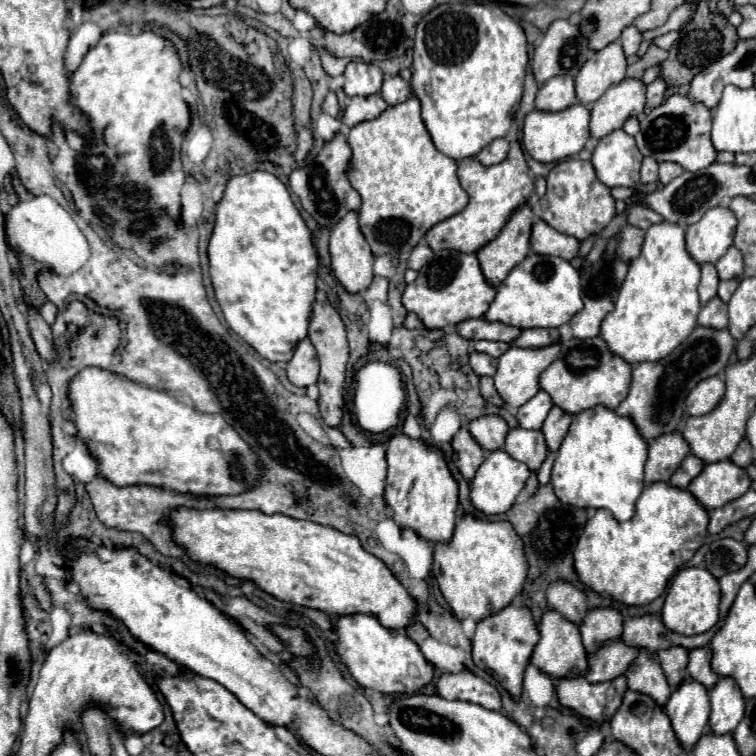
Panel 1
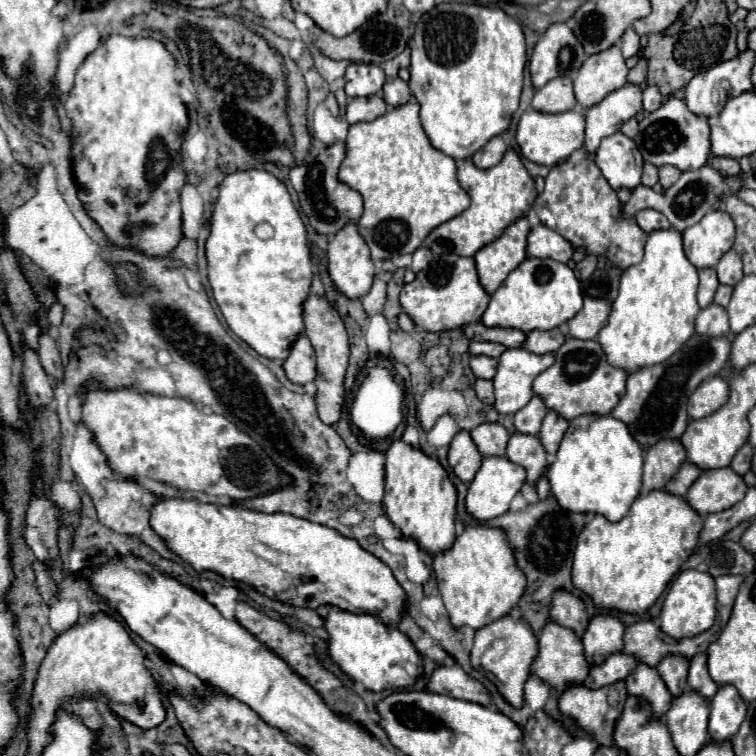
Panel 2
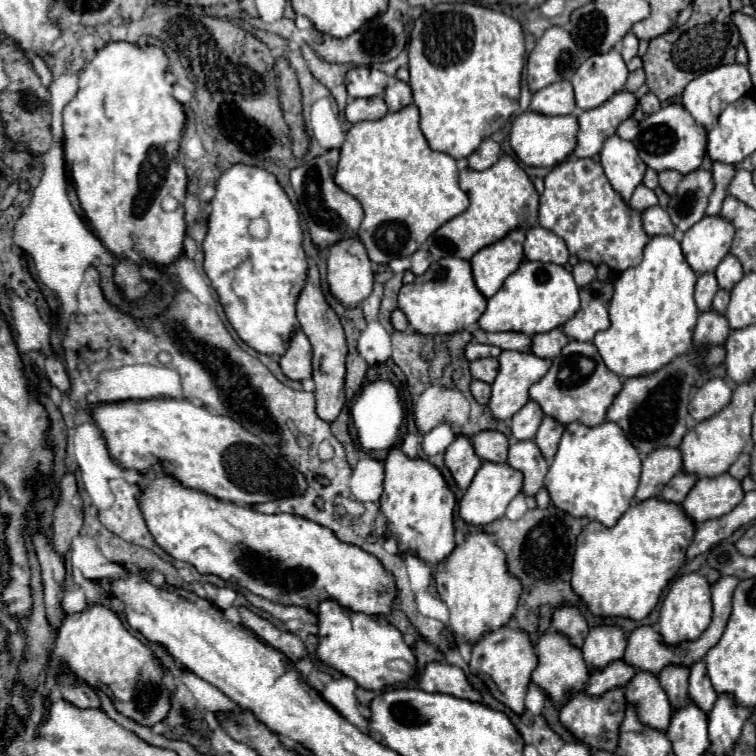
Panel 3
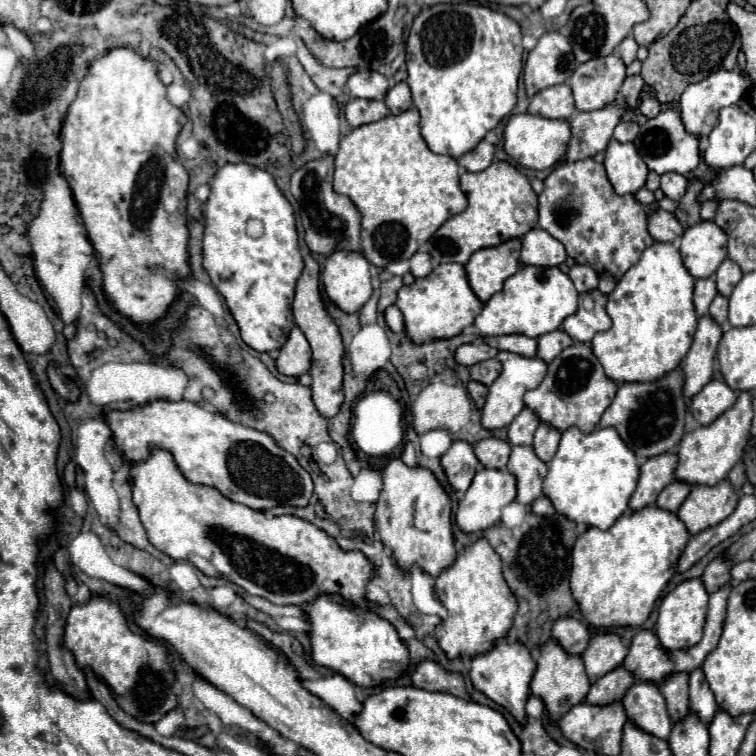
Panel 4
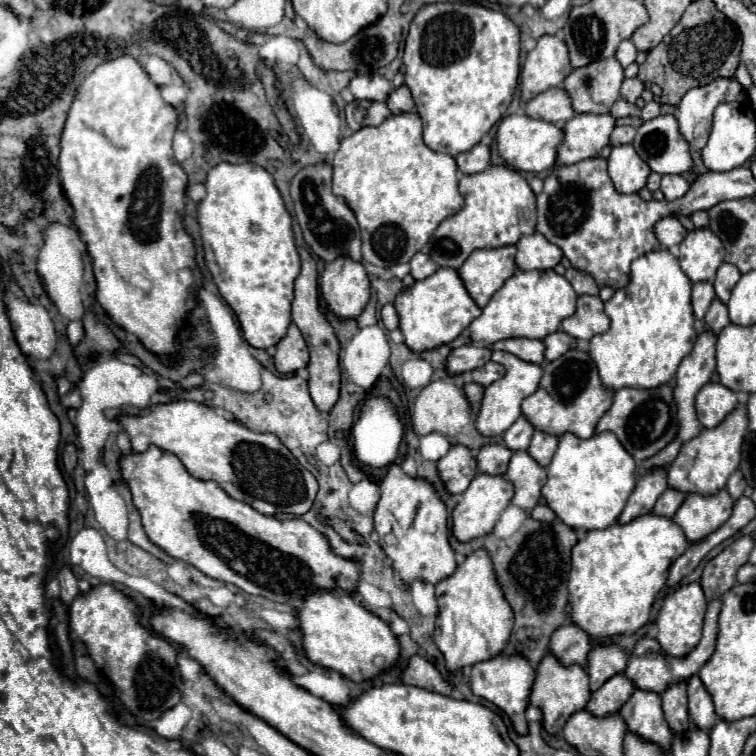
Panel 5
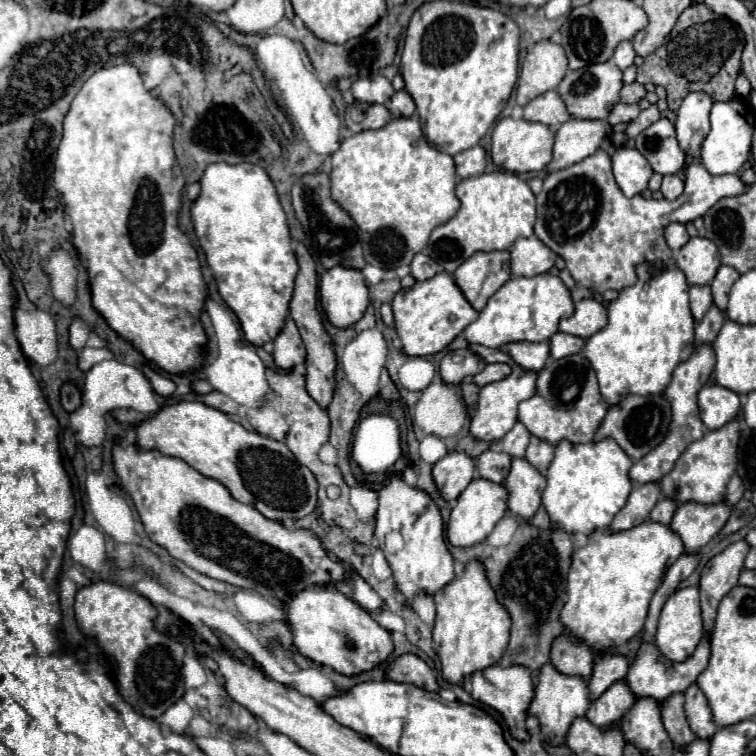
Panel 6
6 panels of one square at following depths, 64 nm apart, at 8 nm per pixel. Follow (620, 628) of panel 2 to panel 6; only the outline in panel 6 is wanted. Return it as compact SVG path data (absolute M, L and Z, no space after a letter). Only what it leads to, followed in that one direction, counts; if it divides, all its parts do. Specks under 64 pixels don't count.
M598 654L594 660L592 668L592 678L590 678L590 698L596 700L612 680L624 680L628 672L628 660L626 656L620 654Z

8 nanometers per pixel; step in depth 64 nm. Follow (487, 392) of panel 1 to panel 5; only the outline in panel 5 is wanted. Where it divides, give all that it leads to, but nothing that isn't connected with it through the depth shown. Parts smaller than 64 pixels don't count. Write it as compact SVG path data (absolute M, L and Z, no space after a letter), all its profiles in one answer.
M470 382L470 384L464 384L464 392L466 392L466 396L468 396L470 404L472 404L472 410L474 410L474 412L478 412L478 410L480 410L482 396L484 396L484 386Z

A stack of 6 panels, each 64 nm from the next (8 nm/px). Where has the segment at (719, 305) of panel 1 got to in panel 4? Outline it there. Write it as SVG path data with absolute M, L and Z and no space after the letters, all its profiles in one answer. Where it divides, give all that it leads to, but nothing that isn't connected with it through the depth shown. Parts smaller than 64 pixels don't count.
M702 316L698 318L698 328L694 334L694 344L688 352L688 356L682 360L684 374L688 376L688 384L684 384L684 392L688 392L688 398L700 392L704 384L712 378L712 366L714 366L714 352L720 344L724 330L722 326L710 318Z

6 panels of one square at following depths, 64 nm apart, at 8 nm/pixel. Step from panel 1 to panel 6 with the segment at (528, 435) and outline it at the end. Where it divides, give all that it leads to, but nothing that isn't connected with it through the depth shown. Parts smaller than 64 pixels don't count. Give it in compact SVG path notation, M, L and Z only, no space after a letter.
M512 458L510 474L506 478L506 488L510 490L508 510L516 516L530 520L540 508L544 484L544 474L538 472L526 458Z

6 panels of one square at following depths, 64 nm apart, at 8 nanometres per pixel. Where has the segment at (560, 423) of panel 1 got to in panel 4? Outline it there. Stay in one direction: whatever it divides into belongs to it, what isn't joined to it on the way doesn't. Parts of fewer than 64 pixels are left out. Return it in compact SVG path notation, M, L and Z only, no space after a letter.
M542 422L534 434L534 444L532 444L536 450L536 456L540 456L544 462L550 462L552 456L556 454L560 436L562 436L562 432L558 428Z

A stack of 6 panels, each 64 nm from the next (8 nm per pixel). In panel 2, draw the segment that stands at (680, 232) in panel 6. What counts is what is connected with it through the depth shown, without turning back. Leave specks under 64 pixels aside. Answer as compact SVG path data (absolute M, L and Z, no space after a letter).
M650 208L636 212L636 214L634 214L634 220L638 222L638 226L640 226L644 232L652 232L652 230L656 230L656 228L668 228L668 226L670 226L664 214L660 214L660 212L656 212L656 210L650 210Z

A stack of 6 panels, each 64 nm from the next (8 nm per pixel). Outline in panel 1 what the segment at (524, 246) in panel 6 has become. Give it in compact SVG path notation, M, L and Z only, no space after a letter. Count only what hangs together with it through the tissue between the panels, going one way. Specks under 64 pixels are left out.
M538 220L532 226L530 244L532 244L532 250L536 254L560 256L564 260L572 260L574 256L578 256L578 250L580 250L580 240L576 240L574 236L558 232L556 228L552 228L544 220Z

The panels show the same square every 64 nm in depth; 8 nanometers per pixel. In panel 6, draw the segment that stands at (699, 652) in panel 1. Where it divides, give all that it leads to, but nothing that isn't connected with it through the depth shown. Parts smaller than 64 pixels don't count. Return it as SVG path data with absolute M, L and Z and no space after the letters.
M692 684L686 692L686 716L688 716L688 724L692 728L692 732L696 736L708 736L712 738L712 732L716 732L716 722L712 718L712 710L708 706L708 700L704 696L704 692L698 688L698 684Z

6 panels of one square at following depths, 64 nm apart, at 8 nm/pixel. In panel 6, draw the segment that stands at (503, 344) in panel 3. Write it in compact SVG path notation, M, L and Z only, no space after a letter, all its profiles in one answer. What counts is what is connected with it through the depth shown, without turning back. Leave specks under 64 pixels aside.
M508 342L500 350L508 352L524 370L538 372L548 358L548 342Z

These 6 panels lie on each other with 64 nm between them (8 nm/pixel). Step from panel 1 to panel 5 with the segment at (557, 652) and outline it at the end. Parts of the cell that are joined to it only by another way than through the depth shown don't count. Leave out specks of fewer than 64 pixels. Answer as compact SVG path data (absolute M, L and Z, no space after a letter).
M548 652L544 656L544 660L540 660L538 670L536 670L536 680L532 686L532 694L530 694L530 704L538 706L542 710L544 728L548 734L558 734L572 712L586 708L588 696L590 696L588 674L582 666L578 666L578 664L564 666L564 664L560 664L560 660L556 660L556 656L552 656L552 652Z

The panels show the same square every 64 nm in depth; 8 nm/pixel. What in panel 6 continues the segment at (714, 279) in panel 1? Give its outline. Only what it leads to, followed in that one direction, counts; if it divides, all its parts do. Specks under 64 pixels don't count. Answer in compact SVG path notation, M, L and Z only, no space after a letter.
M708 284L702 286L690 286L690 308L694 314L694 320L700 322L702 316L708 312L708 308L712 306L712 292Z

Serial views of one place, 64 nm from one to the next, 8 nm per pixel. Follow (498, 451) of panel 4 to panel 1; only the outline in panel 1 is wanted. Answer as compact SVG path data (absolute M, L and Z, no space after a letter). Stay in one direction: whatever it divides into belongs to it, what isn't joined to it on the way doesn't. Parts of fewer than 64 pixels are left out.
M486 414L486 416L474 418L470 422L470 434L474 436L474 440L484 450L502 448L504 446L504 438L508 434L508 424L506 424L504 418L496 416L496 414Z

